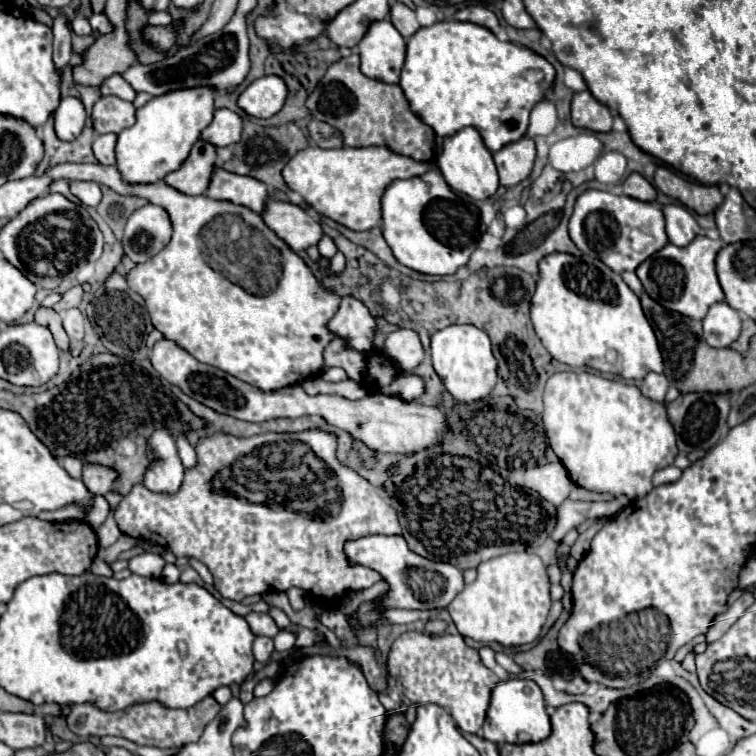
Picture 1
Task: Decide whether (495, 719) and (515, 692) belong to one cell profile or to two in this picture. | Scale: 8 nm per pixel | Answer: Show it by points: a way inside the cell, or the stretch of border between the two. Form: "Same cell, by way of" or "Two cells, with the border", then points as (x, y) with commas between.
Same cell, by way of (510, 708)

